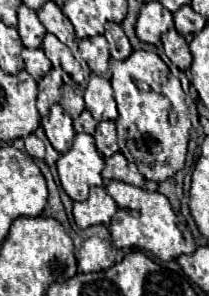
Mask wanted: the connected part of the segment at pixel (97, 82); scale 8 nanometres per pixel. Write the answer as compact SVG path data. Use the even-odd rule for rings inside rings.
M92 74L90 82L84 90L84 102L90 114L100 122L100 120L116 120L118 110L116 102L112 96L112 86L110 80Z

